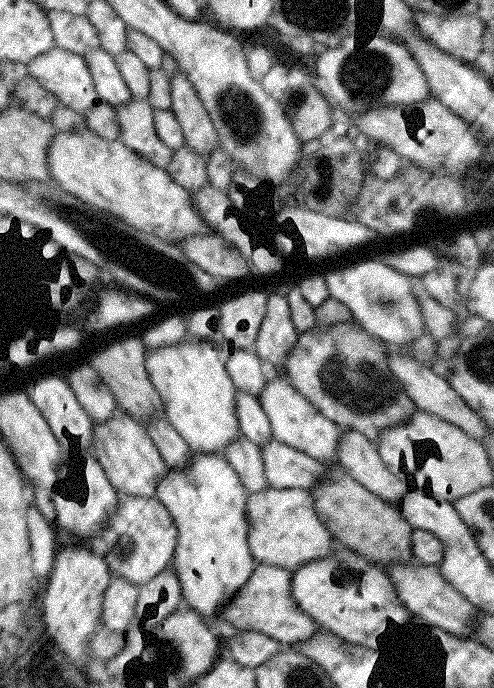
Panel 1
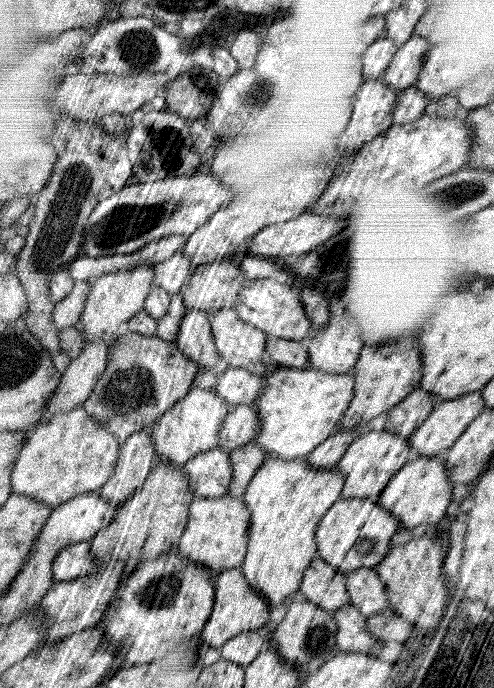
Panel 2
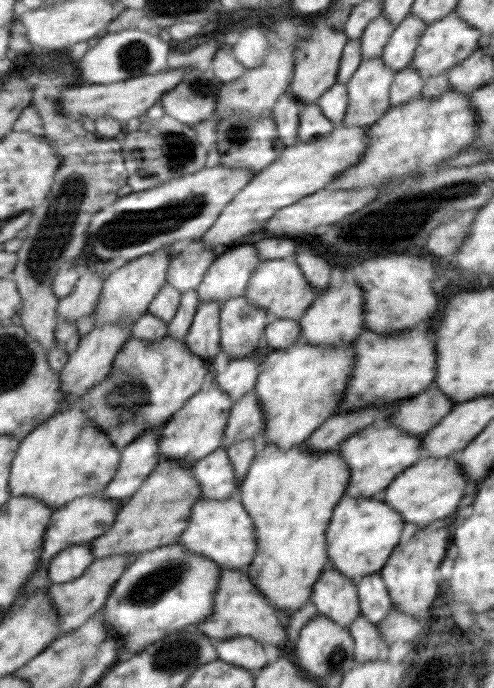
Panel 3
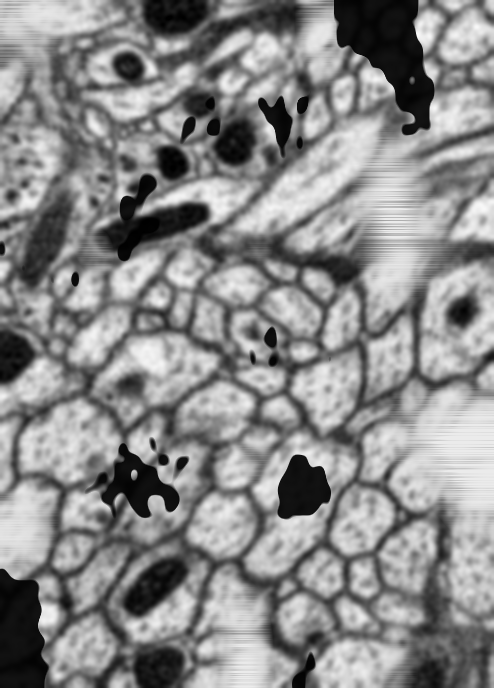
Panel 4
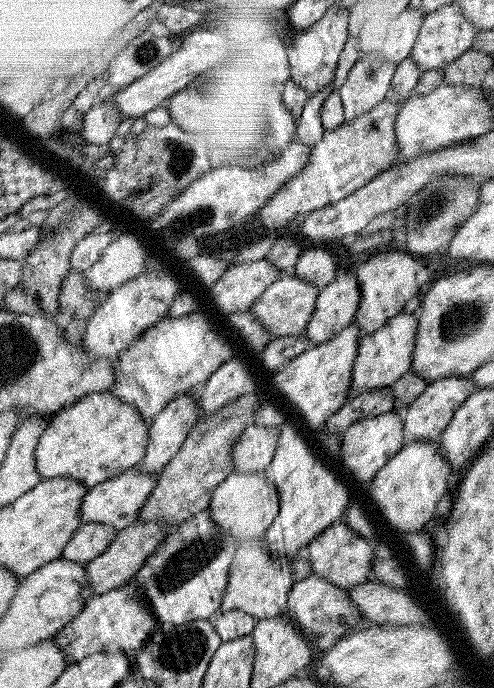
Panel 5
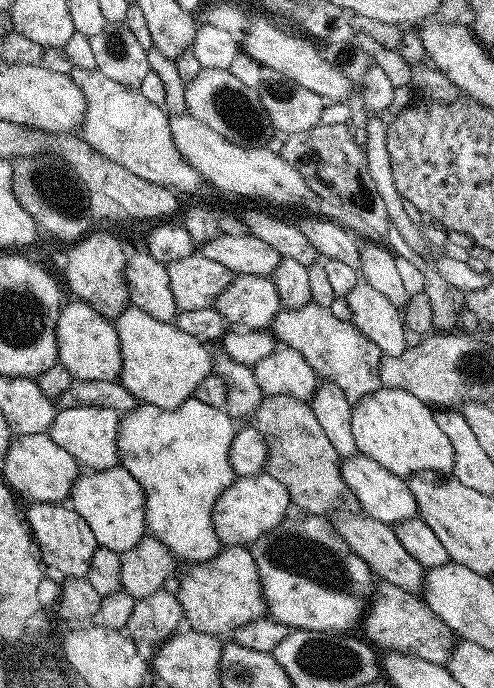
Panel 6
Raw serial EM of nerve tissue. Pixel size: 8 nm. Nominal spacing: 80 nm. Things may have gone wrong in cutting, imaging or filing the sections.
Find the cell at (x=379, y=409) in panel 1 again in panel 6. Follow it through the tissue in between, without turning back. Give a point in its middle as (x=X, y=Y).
(x=336, y=351)

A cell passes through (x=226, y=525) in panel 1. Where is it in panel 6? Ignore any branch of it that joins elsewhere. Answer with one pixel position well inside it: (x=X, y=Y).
(x=182, y=453)

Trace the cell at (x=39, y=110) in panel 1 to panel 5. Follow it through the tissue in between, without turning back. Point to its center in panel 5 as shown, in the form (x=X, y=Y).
(x=470, y=69)

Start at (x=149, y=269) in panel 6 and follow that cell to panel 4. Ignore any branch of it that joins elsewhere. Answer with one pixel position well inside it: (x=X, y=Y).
(x=344, y=322)

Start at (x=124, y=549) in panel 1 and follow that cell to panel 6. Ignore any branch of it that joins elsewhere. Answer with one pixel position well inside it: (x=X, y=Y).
(x=110, y=503)

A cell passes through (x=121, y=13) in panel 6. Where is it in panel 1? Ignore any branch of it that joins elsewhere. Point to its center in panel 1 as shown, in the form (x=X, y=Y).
(x=132, y=71)

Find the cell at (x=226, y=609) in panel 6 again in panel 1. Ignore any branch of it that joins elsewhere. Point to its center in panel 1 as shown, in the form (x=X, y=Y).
(x=265, y=603)

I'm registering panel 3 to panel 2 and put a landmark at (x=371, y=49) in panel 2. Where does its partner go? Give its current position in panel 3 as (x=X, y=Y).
(x=367, y=39)

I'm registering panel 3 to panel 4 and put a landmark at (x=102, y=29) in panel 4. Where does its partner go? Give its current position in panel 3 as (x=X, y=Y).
(x=111, y=25)

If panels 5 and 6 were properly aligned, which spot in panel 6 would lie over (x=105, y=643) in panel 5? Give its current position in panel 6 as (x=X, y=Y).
(x=420, y=656)

